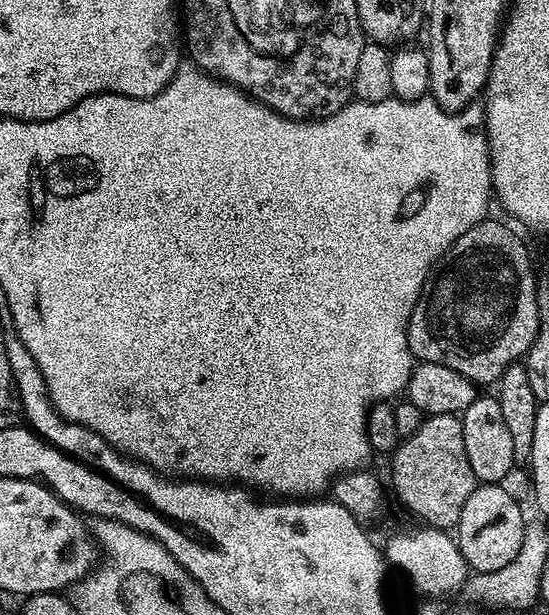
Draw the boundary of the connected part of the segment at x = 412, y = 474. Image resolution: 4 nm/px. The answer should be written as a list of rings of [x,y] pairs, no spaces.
[[[455,413],[446,415],[428,415],[414,431],[414,435],[403,438],[391,454],[392,485],[396,488],[396,497],[421,522],[442,530],[451,530],[462,515],[462,507],[466,507],[466,499],[475,491],[478,484],[474,471],[470,467],[470,459],[466,459],[466,443],[462,443],[462,423]]]

